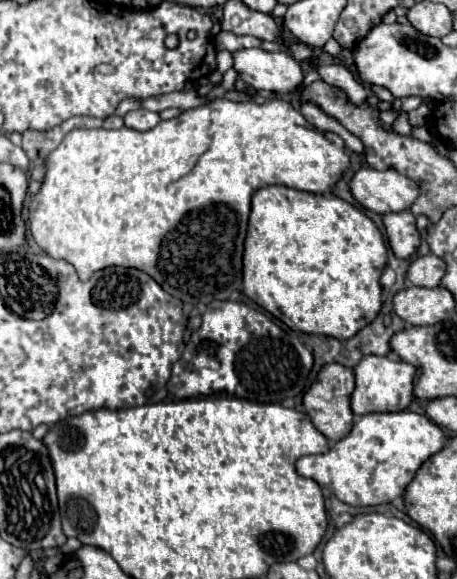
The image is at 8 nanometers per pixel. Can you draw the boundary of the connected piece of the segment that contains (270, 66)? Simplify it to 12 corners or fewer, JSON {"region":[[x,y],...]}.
{"region":[[238,50],[234,68],[254,90],[290,94],[304,80],[284,50]]}

